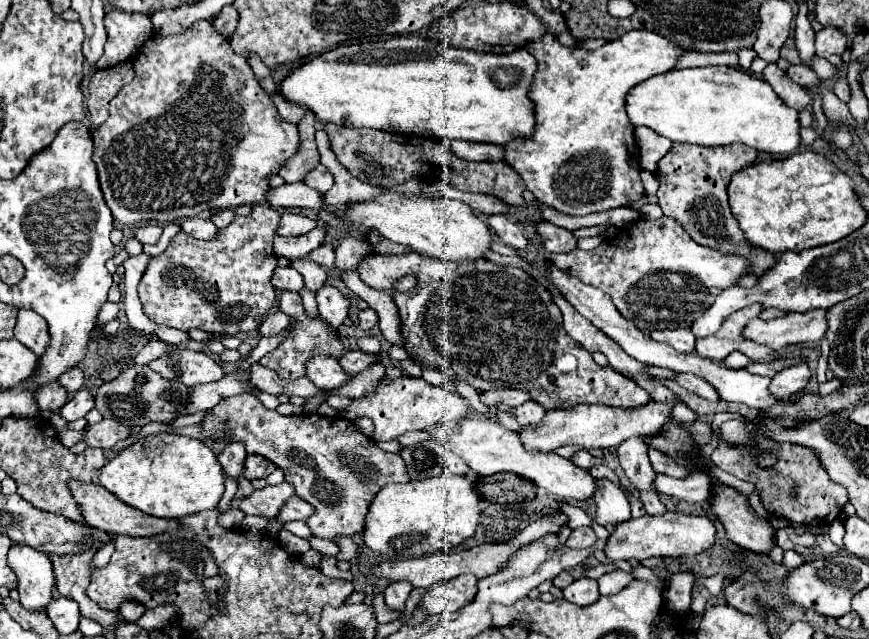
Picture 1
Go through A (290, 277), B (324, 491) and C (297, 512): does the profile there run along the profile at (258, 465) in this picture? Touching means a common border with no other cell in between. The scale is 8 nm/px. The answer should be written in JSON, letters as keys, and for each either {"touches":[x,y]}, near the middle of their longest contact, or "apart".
{"A":"apart","B":{"touches":[263,457]},"C":"apart"}

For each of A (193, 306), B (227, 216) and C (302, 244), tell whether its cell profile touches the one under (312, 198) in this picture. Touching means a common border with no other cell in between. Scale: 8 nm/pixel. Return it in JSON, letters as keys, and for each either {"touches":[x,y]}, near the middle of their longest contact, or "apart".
{"A":{"touches":[271,205]},"B":"apart","C":"apart"}

